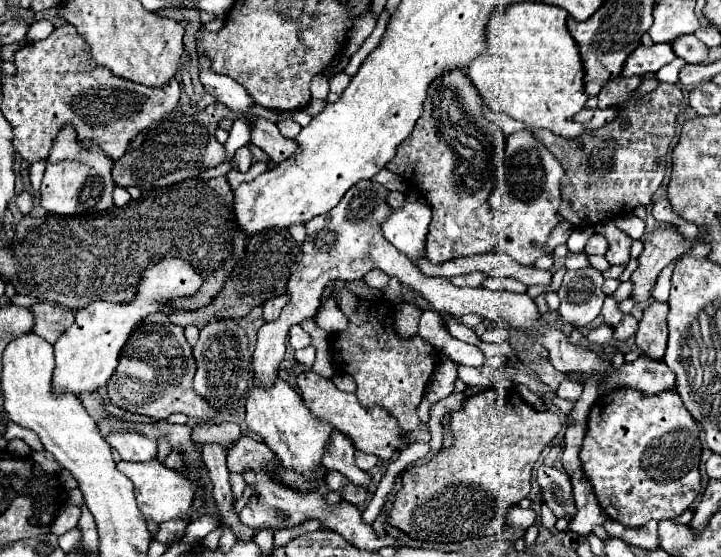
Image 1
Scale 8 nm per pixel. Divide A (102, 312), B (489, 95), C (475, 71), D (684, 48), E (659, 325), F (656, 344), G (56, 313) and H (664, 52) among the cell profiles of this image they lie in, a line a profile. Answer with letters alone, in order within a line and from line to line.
A
B C
D
E F
G
H

